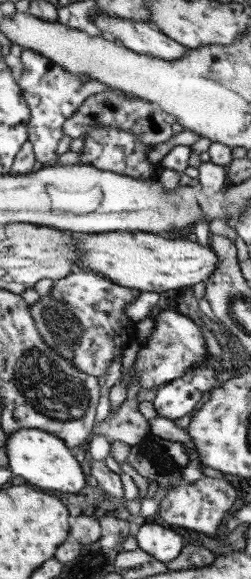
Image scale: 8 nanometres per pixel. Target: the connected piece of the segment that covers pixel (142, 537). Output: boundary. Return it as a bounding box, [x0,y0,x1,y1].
[134,522,184,562]

